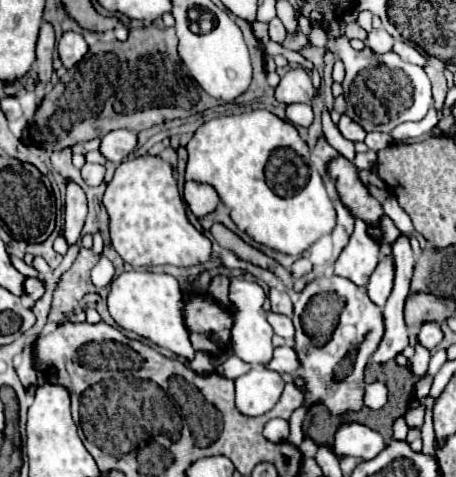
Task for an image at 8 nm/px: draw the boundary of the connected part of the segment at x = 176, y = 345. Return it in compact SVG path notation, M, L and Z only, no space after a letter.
M124 271L110 283L108 311L122 329L134 331L140 337L152 341L154 345L170 349L172 353L190 361L194 357L194 347L182 321L182 307L184 299L180 285L170 275L150 271Z

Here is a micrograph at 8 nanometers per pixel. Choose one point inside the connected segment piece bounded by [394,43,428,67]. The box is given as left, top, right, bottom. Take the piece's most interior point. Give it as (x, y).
(407, 53)

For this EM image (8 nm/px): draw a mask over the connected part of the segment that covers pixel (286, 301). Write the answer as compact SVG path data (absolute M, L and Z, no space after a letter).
M270 289L268 293L268 299L270 299L270 305L272 305L272 311L274 313L282 313L282 315L292 315L294 307L292 307L292 301L288 297L286 291L280 291L280 289Z

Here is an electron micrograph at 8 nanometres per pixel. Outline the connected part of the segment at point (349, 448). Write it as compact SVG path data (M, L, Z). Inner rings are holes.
M346 421L346 423L340 423L340 427L336 429L334 453L338 457L354 455L360 459L372 459L384 447L386 447L386 441L382 439L382 435L378 435L376 431L372 431L362 423Z

